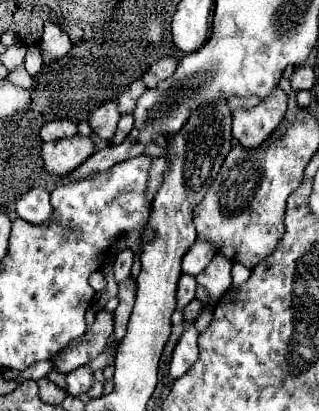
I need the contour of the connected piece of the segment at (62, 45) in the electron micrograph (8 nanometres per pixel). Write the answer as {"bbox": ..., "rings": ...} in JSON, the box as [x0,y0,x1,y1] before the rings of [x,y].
{"bbox":[40,22,70,58],"rings":[[[48,22],[44,26],[44,34],[40,40],[40,50],[52,58],[62,58],[70,50],[68,32],[58,22]]]}

